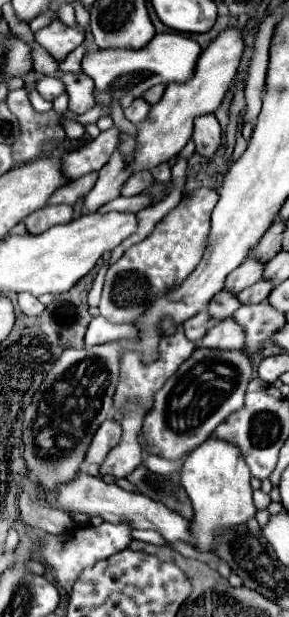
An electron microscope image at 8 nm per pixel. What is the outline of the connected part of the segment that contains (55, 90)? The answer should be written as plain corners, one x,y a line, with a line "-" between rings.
43,76
39,82
37,82
37,92
45,98
45,100
55,100
59,98
63,92
65,92
65,86
59,78
51,78
51,76

